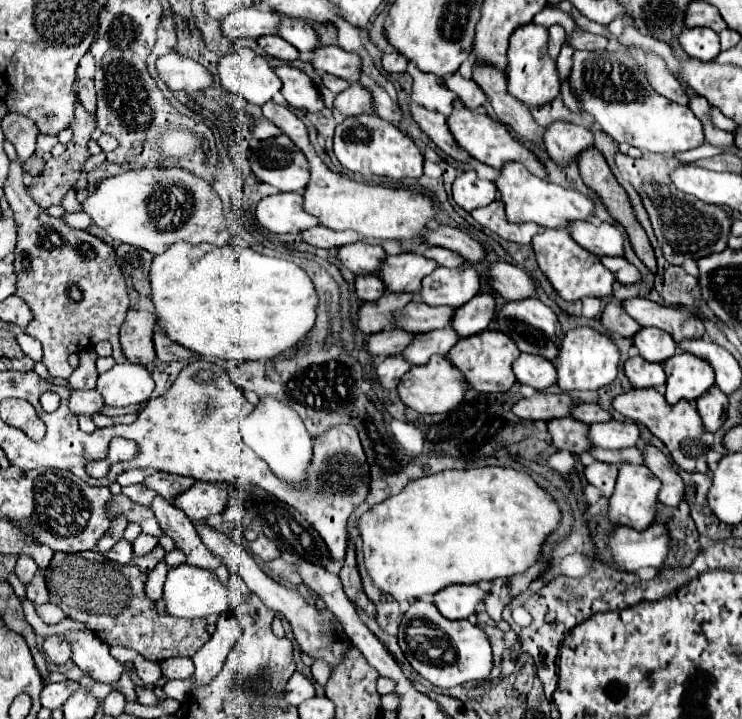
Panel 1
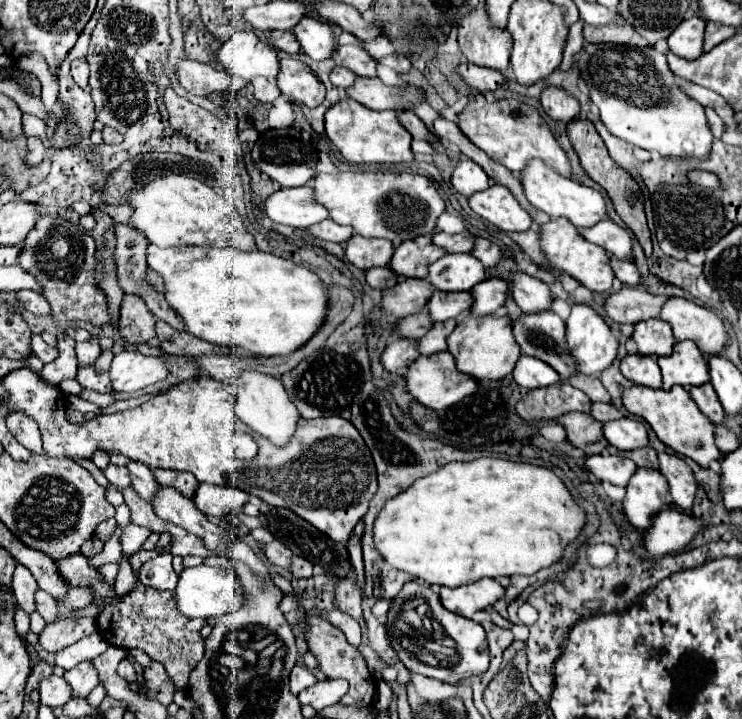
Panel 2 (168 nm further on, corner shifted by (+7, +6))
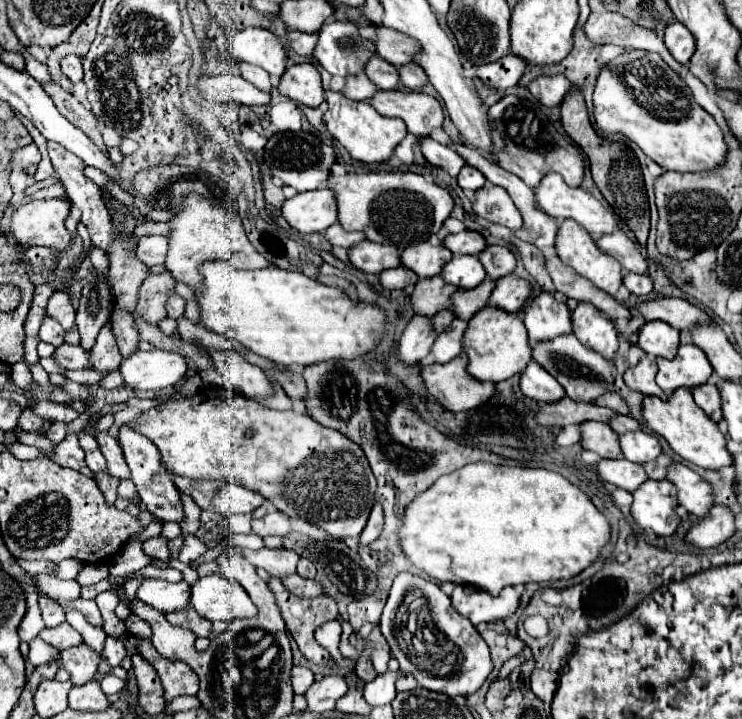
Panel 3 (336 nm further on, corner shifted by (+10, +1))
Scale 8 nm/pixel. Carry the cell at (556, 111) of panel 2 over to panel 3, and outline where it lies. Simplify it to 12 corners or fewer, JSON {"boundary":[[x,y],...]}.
{"boundary":[[542,75],[528,85],[546,107],[558,107],[572,85],[564,75]]}

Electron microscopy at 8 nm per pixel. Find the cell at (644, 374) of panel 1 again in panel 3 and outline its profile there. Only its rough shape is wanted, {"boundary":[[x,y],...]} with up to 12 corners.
{"boundary":[[642,357],[628,367],[624,383],[644,395],[666,397],[658,389],[656,363]]}

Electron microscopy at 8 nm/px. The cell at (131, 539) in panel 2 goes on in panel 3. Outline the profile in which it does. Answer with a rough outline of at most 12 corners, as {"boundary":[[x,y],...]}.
{"boundary":[[162,521],[150,523],[132,539],[146,541],[162,531]]}

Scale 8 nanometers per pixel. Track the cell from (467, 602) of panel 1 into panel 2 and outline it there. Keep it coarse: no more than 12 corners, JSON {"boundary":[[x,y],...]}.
{"boundary":[[491,578],[441,586],[441,604],[471,618],[489,610],[505,588]]}

